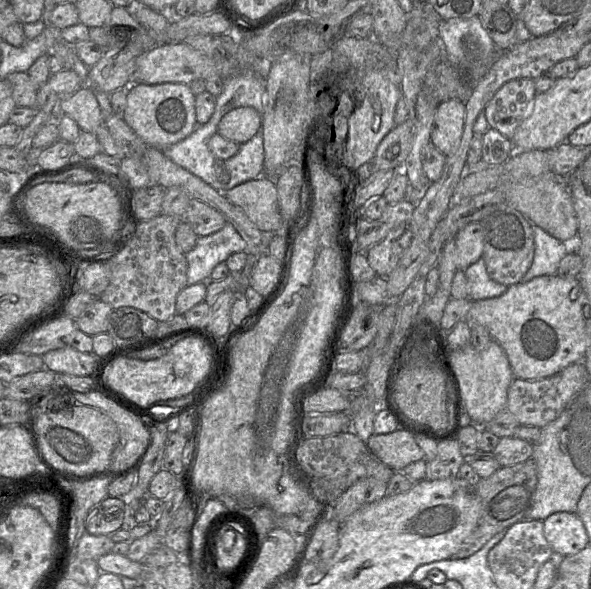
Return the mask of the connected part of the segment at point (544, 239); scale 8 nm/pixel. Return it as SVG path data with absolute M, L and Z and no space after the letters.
M533 225L533 233L533 261L520 282L528 282L537 276L556 274L560 260L572 251L571 243L554 238L537 225Z

